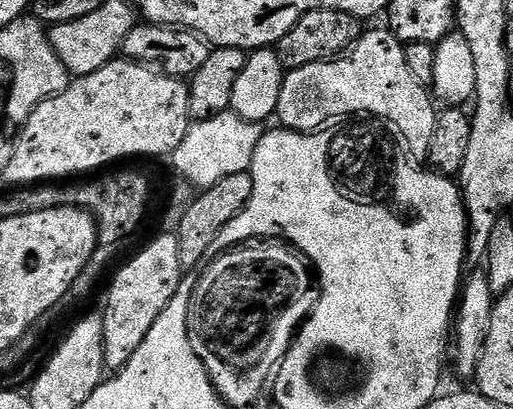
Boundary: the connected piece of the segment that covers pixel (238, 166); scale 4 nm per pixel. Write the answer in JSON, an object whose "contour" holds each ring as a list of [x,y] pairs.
{"contour":[[[233,113],[218,114],[209,120],[192,121],[185,140],[173,155],[175,174],[190,182],[195,188],[206,188],[225,180],[225,176],[237,176],[237,172],[248,172],[257,152],[257,144],[263,139],[264,127],[258,122],[241,120]]]}

